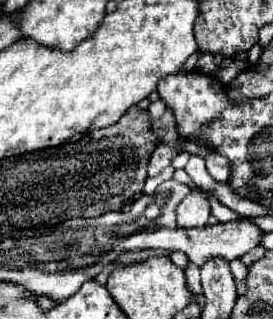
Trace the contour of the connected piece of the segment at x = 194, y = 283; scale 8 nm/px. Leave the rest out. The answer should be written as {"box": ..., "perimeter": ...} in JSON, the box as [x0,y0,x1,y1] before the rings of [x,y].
{"box":[184,263,202,293],"perimeter":[[[188,263],[188,267],[184,269],[186,279],[188,279],[188,287],[192,293],[202,293],[202,285],[200,285],[200,267],[196,267],[194,263]]]}

